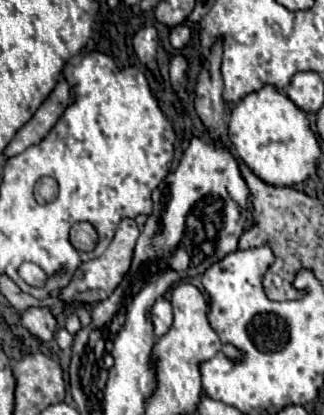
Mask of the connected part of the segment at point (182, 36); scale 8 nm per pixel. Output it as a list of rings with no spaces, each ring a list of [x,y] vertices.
[[[177,25],[171,29],[171,45],[175,49],[185,49],[191,43],[191,29],[187,25]]]

